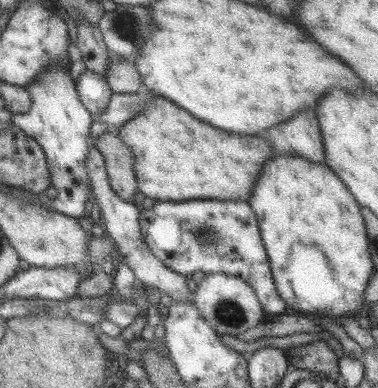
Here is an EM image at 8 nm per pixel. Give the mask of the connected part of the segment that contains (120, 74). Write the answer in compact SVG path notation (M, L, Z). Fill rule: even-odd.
M115 53L109 54L107 76L105 77L109 90L117 94L136 93L139 86L143 84L134 63Z

